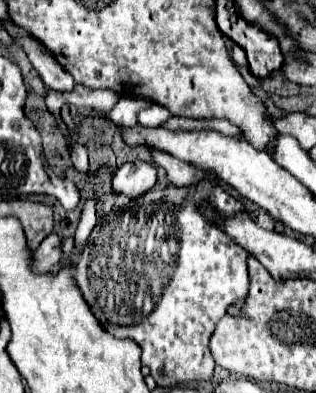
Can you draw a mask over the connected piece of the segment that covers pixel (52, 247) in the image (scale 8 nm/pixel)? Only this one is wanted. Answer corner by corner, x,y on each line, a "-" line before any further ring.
50,234
48,238
42,240
42,244
38,246
38,250
34,250
34,256
32,256
32,266
38,270
38,272
48,272
48,270
54,270
54,266
58,264
58,260
62,258
62,250
60,250
60,238
56,234

